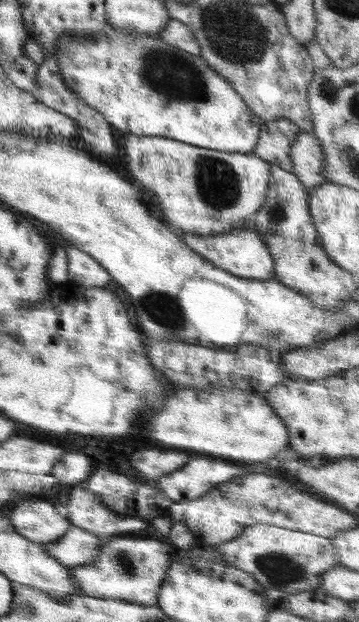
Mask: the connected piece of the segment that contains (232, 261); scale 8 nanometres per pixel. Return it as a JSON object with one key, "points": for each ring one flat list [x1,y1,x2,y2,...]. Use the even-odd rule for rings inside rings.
{"points":[[244,228,232,230,214,236,202,236,186,233,183,231,175,232,190,249,201,254,206,260,216,265,222,270,226,270,239,278,266,280,274,279,274,257,270,255,264,239,258,235,256,230,246,230]]}

